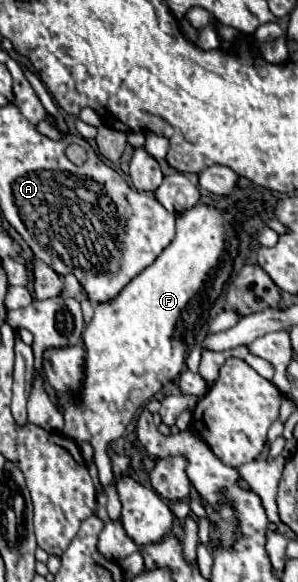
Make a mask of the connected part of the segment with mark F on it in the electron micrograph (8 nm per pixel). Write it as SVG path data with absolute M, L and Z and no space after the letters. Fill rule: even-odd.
M198 204L176 218L176 238L164 248L164 252L152 262L152 266L144 268L112 302L96 304L94 318L86 326L82 340L84 340L84 382L78 392L74 394L56 394L56 406L64 414L64 436L72 438L76 444L90 442L96 450L96 468L100 474L100 482L106 490L110 480L114 478L110 460L106 456L106 448L112 440L120 438L126 432L136 410L150 400L164 382L170 382L180 374L184 368L184 356L190 346L194 344L194 332L198 322L206 322L208 312L214 300L220 296L230 270L232 258L236 256L238 242L232 222L236 220L238 212L220 212L206 204Z

